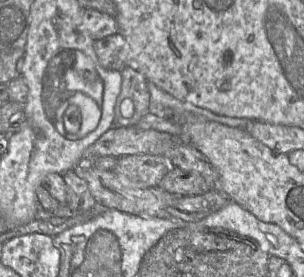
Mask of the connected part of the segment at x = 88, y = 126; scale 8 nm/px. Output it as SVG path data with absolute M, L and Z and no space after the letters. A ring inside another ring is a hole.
M71 92L67 101L62 119L56 118L56 111L54 125L61 135L69 139L83 138L98 125L101 108L93 98L83 93Z

